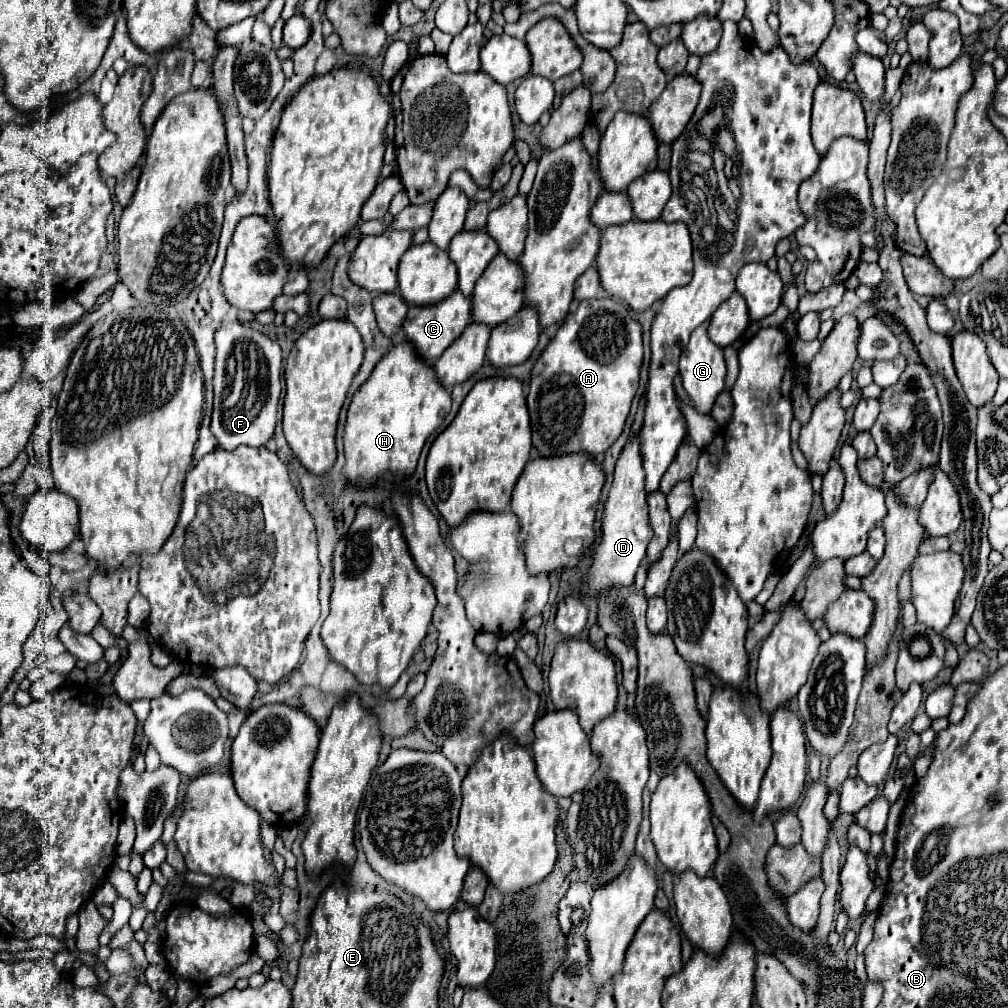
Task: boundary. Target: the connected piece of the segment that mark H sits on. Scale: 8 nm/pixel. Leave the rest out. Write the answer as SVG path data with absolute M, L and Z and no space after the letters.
M400 341L394 345L374 367L370 379L362 383L358 393L354 395L348 407L346 431L344 431L344 451L346 451L346 465L344 475L352 485L368 485L380 479L384 473L404 473L412 475L420 457L420 451L426 439L442 425L444 417L450 413L450 393L436 377L434 367L426 367L418 355L414 355L414 347L410 343Z

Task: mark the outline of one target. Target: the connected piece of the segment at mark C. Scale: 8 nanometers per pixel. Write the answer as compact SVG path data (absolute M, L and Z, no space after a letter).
M454 291L450 297L434 303L434 305L410 305L406 321L402 325L406 337L414 343L418 353L428 361L434 363L450 343L460 337L464 327L470 323L470 297L462 295L462 291Z

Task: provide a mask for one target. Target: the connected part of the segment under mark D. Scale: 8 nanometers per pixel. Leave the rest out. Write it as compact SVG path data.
M636 433L622 449L616 461L614 483L602 515L602 543L594 555L594 563L588 573L584 593L598 595L608 587L628 587L634 583L636 569L646 555L646 545L652 539L652 527L648 523L648 503L644 489L644 467L640 453L640 433Z

